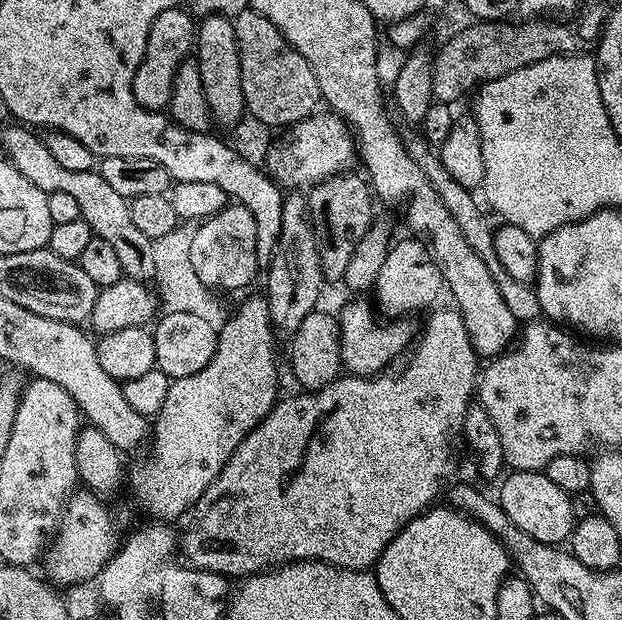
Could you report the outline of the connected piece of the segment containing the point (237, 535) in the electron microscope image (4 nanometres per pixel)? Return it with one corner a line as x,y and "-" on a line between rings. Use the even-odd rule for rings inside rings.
435,308
433,310
435,313
427,319
426,330
423,331
418,346
416,346
417,341
413,346
415,349
410,362
402,369
406,377
339,375
322,389
299,392
299,397
283,396
275,404
274,410
245,437
240,447
236,447
228,463
224,463
220,475
212,479
204,495
200,495
200,499
192,506
194,518
191,519
190,526
180,533
181,556
191,566
220,573
227,579
235,579
234,577
245,579
280,565
289,565
291,561
326,561
330,565
339,565
341,569
373,570
378,564
384,547
392,543
392,539
412,518
417,517
419,513
431,508
437,502
434,500
437,499
442,484
444,484
444,489
447,482
451,480
449,477
454,473
454,440
459,440
464,415
476,393
476,382
480,377
480,364
478,365
480,357
474,352
474,344
470,341
468,327
464,325
462,314
457,308
449,308

